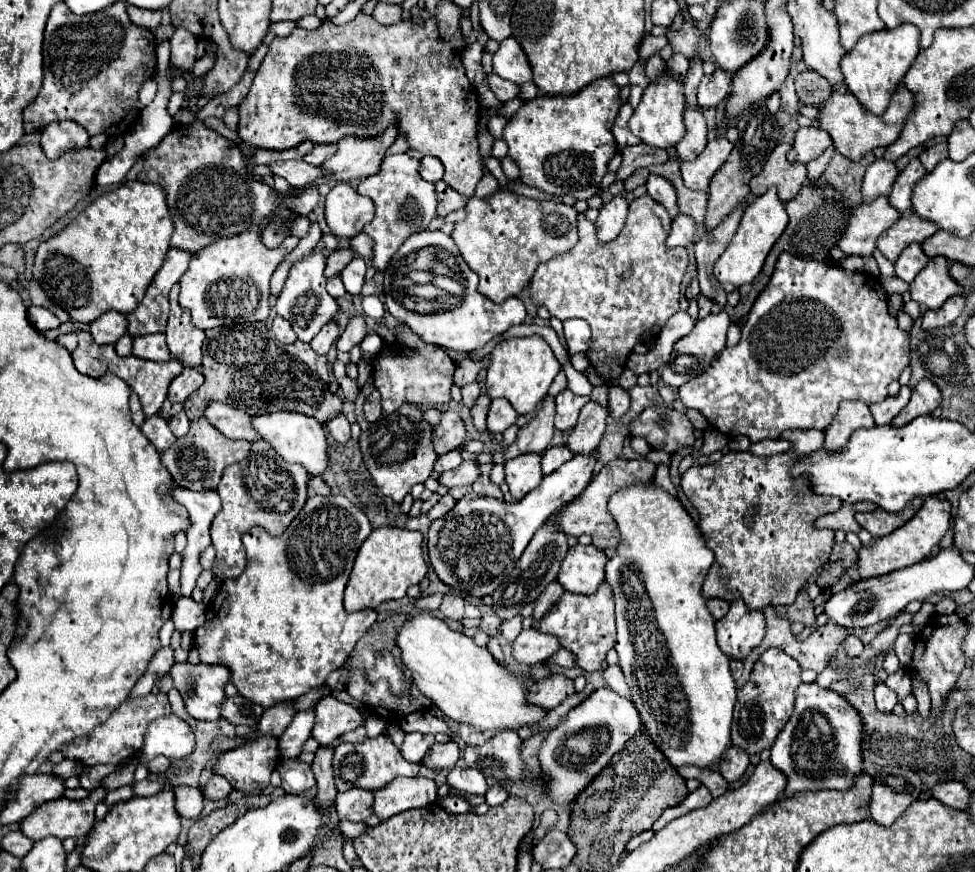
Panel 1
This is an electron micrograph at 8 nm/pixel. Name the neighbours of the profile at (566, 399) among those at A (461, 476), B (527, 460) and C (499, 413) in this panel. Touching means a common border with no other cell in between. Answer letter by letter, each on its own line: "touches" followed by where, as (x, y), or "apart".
A: apart
B: apart
C: apart

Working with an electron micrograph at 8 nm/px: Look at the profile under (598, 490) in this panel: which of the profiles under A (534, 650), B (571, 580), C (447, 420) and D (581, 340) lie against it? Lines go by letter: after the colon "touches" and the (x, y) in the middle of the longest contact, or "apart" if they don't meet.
A: apart
B: touches (597, 547)
C: apart
D: apart

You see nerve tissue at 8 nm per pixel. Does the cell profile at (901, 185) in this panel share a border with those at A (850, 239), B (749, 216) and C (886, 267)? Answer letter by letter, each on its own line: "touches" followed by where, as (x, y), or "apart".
A: touches (892, 204)
B: apart
C: apart

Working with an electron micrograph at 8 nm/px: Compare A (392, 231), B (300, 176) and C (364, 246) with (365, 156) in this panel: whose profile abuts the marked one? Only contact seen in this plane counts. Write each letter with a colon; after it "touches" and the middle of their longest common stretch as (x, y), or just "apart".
A: touches (374, 173)
B: touches (322, 177)
C: apart

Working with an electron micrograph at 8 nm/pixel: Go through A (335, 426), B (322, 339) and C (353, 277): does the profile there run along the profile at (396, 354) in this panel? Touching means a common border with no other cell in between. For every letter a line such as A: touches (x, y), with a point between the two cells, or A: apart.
A: apart
B: apart
C: apart

